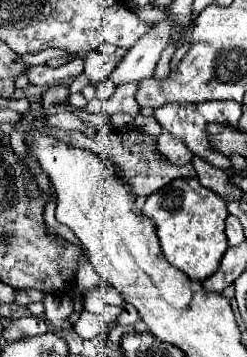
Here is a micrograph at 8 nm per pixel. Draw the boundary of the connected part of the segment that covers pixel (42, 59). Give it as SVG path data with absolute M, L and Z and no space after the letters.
M48 49L48 51L42 51L42 53L26 53L26 55L20 55L20 59L28 67L32 67L32 65L44 65L48 59L60 57L60 55L68 55L68 53L64 53L60 49Z

